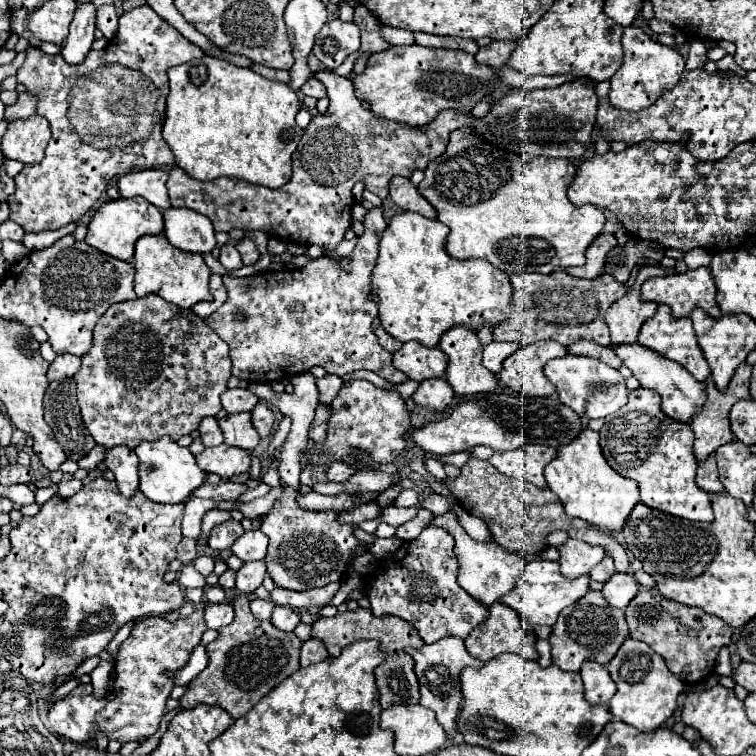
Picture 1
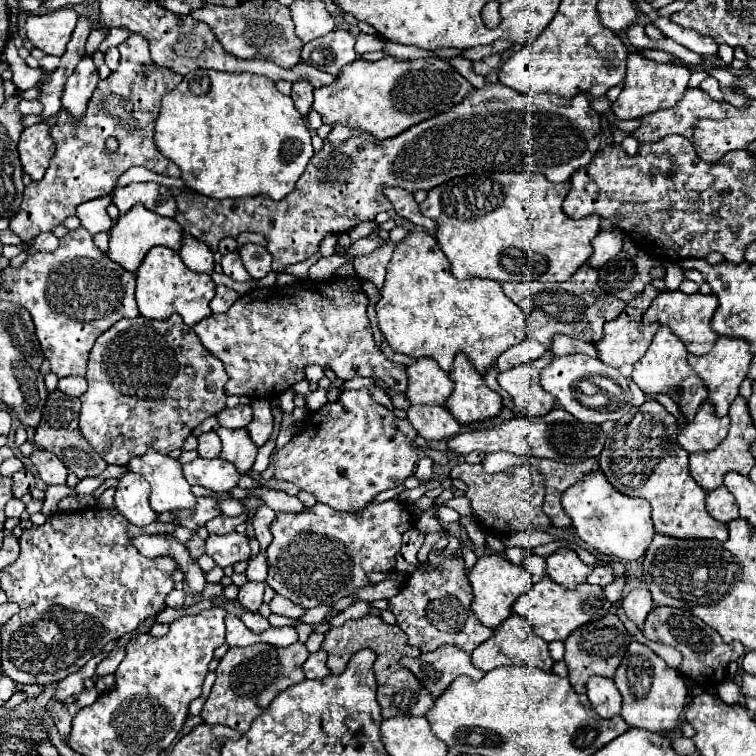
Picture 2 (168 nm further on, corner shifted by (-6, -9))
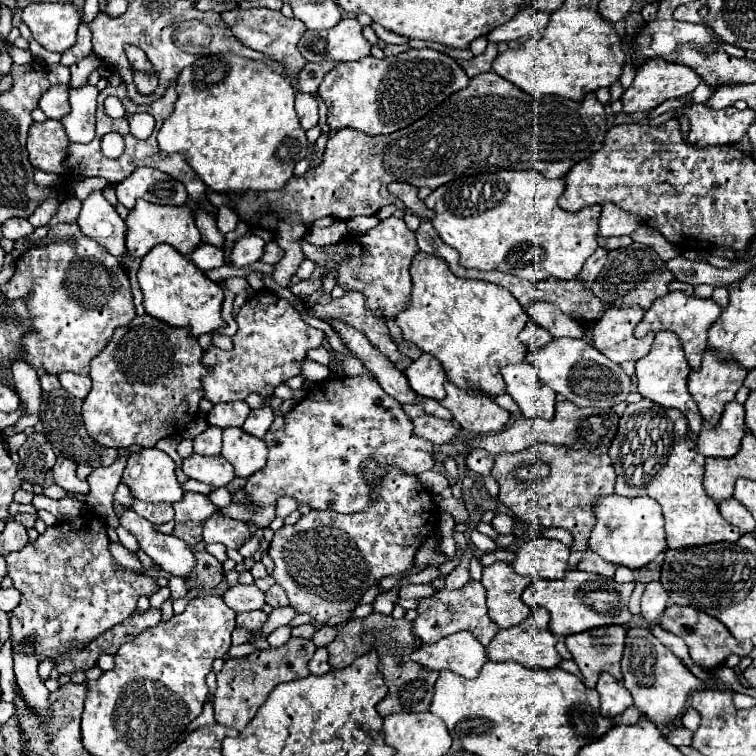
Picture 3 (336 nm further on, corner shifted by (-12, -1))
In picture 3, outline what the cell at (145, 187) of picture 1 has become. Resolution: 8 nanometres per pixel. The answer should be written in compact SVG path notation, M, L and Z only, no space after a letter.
M140 167L136 169L128 179L124 179L122 183L116 185L116 195L118 195L118 201L126 207L126 209L132 209L136 199L146 199L148 203L156 203L156 205L184 205L188 201L188 193L186 193L186 187L172 179L170 175L162 173L162 171L156 171L156 169L148 169L148 167Z

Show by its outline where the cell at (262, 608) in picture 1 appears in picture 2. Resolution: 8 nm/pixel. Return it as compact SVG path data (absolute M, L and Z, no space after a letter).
M248 611L248 613L244 613L240 619L242 619L244 625L246 625L250 631L254 631L254 633L264 633L264 631L270 627L270 621L268 621L266 617L262 617L260 613Z

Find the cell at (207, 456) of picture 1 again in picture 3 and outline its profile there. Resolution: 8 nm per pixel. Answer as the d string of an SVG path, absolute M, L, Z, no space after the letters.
M192 455L184 459L182 471L186 473L188 479L196 479L212 487L226 487L234 479L234 467L220 455L218 457Z

